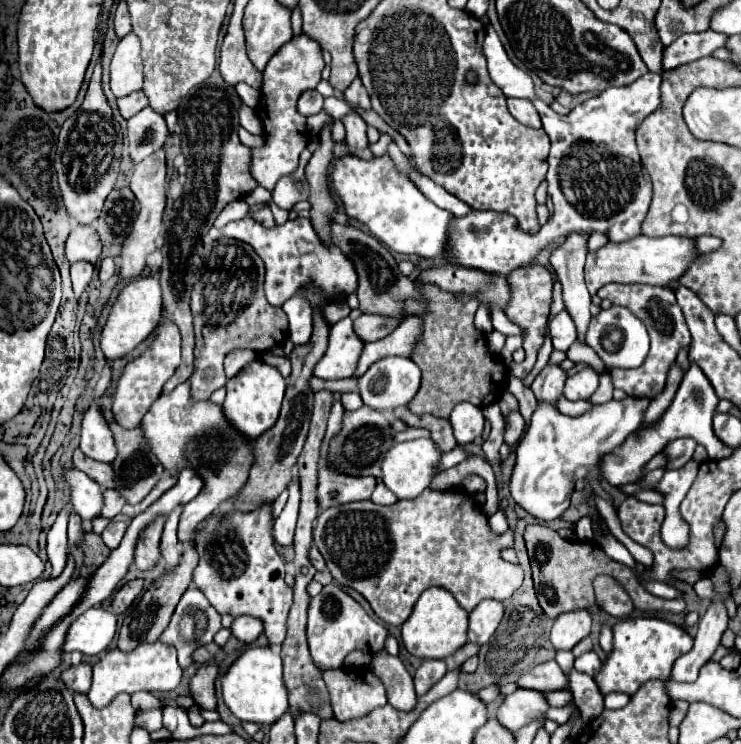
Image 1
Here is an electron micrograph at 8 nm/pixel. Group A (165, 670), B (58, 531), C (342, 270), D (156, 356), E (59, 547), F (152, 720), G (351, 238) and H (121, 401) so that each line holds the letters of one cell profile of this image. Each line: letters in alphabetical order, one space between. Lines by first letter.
A
B E
C
D H
F
G

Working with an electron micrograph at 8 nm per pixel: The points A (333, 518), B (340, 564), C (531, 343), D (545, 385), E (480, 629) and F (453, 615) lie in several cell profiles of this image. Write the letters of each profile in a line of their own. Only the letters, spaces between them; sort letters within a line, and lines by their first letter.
A B
C
D
E
F

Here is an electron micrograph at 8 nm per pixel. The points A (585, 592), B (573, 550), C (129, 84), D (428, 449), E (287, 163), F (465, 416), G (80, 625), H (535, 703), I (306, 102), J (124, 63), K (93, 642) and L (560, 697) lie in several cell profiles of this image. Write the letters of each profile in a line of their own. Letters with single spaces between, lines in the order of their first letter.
A B
C J
D
E
F
G K
H
I
L

